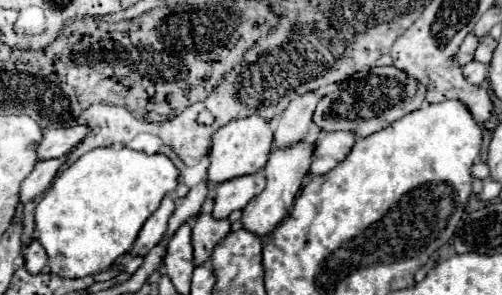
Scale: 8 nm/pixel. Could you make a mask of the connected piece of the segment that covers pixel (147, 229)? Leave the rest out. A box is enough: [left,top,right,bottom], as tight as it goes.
[128,198,174,256]

